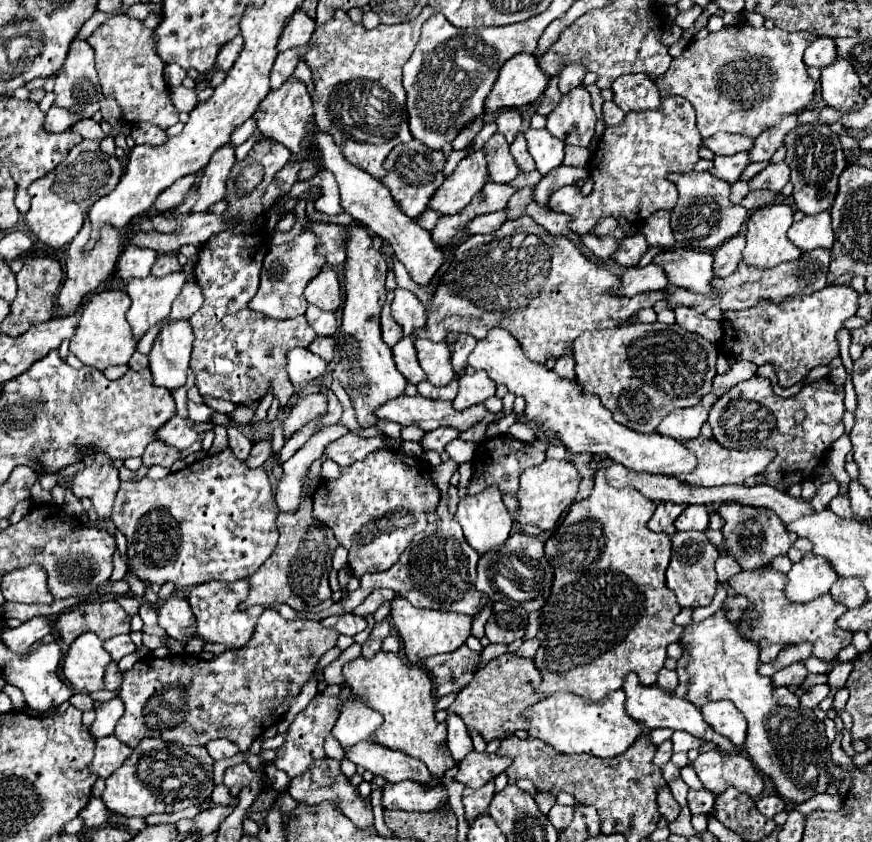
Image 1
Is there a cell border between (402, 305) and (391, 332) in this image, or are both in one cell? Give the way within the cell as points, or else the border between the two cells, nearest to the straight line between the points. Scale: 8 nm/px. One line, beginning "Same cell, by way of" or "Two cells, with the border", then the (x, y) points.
Two cells, with the border (394, 291), (394, 301), (392, 301), (391, 310), (392, 315), (396, 318), (396, 321), (402, 326), (403, 336)

